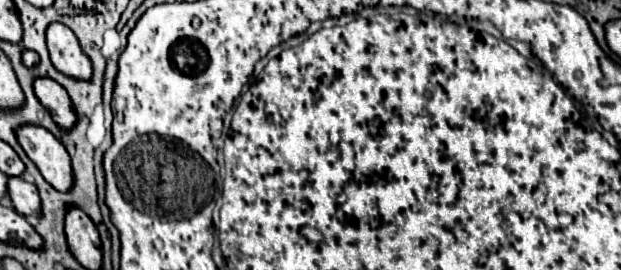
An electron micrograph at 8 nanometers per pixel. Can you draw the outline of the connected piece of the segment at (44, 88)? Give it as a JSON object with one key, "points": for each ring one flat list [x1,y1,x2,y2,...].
{"points":[[38,78,34,82,34,90,42,106,52,114,52,120,56,122,58,128,72,130,76,126,78,114,72,106,68,92,58,82,52,82,50,78]]}

